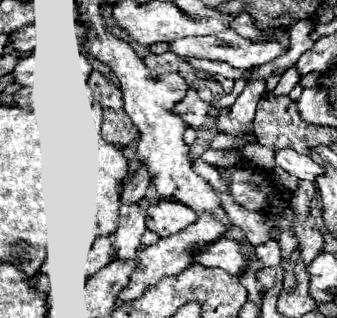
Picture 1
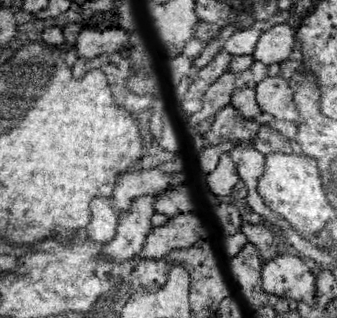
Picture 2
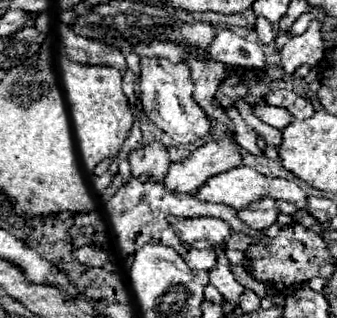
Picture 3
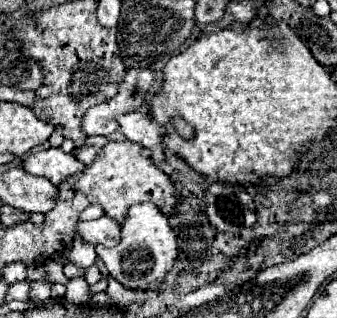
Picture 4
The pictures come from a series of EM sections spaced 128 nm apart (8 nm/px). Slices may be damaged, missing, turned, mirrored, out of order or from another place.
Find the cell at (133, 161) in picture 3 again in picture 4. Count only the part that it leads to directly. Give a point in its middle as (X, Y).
(138, 127)

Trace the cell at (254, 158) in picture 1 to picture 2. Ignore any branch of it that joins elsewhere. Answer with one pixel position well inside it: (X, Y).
(208, 159)

